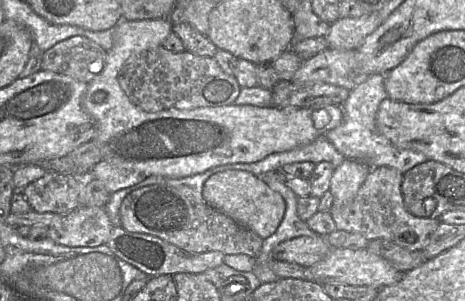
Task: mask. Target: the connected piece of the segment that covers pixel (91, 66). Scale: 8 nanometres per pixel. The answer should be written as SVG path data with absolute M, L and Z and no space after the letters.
M84 36L58 42L43 54L41 70L89 83L105 66L107 51Z

